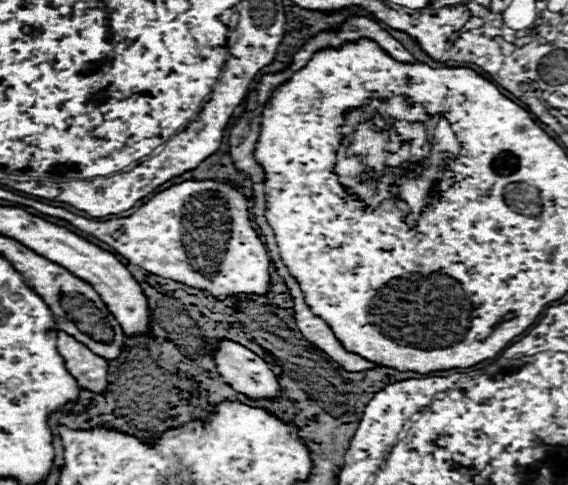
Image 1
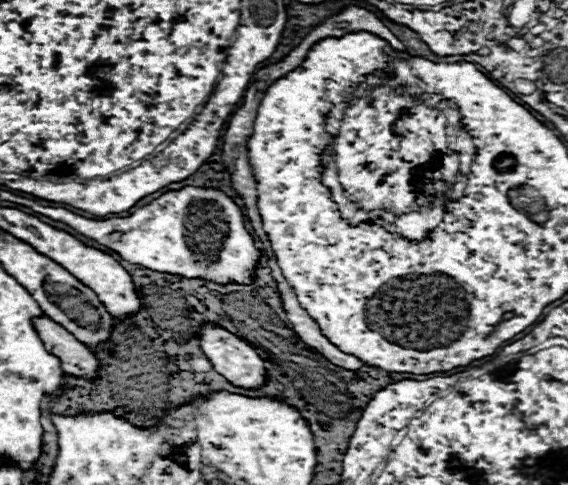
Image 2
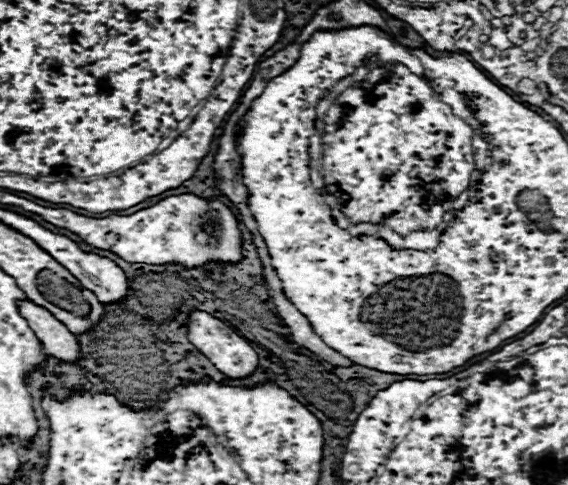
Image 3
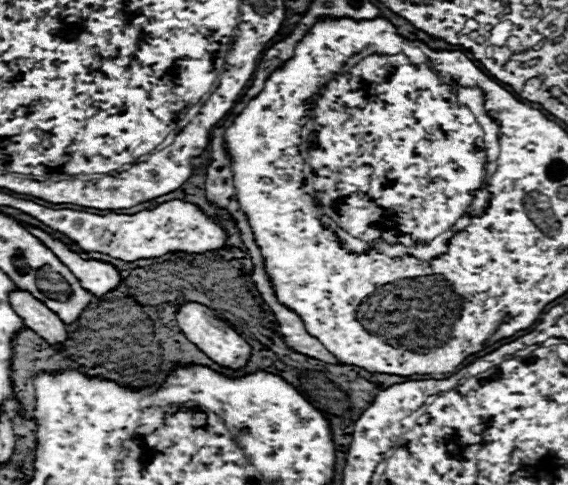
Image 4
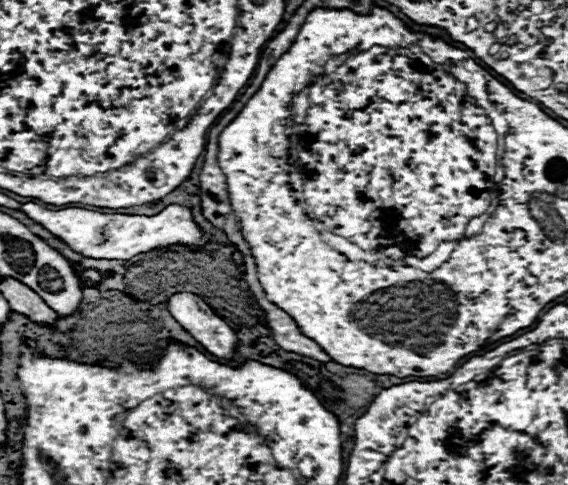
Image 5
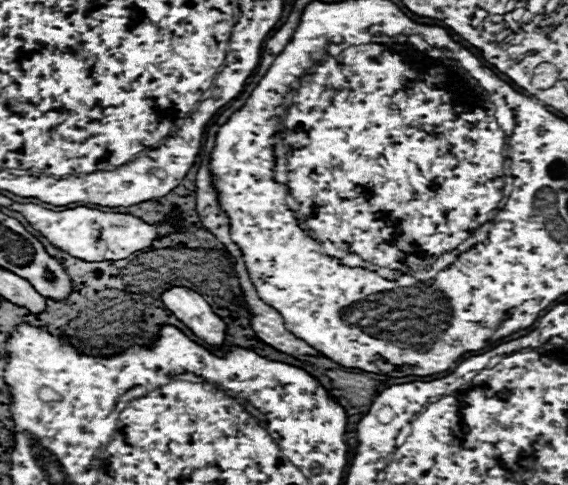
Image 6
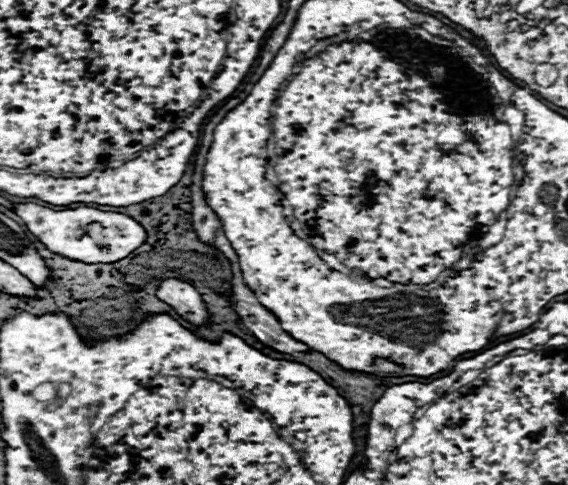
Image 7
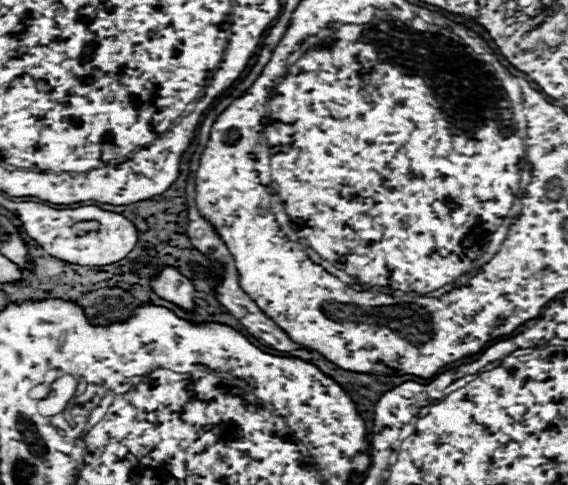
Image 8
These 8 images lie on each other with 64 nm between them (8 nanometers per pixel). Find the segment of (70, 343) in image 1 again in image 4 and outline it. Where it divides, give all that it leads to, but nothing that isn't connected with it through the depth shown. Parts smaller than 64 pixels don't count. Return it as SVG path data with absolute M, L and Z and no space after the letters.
M16 286L16 290L10 292L8 296L12 302L12 308L16 310L16 314L20 314L26 326L38 332L50 346L58 346L60 342L66 340L64 322L52 310L48 310L42 302L38 302L32 294Z

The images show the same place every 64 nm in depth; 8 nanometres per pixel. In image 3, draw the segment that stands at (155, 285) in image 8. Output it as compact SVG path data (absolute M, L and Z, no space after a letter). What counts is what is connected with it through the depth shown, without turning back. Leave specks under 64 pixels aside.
M192 310L188 314L186 320L186 330L188 330L188 340L226 376L230 378L244 378L250 376L256 366L258 366L258 354L254 352L254 348L248 344L246 338L242 338L240 334L236 334L232 328L228 328L222 320L210 316L208 312L202 310Z

